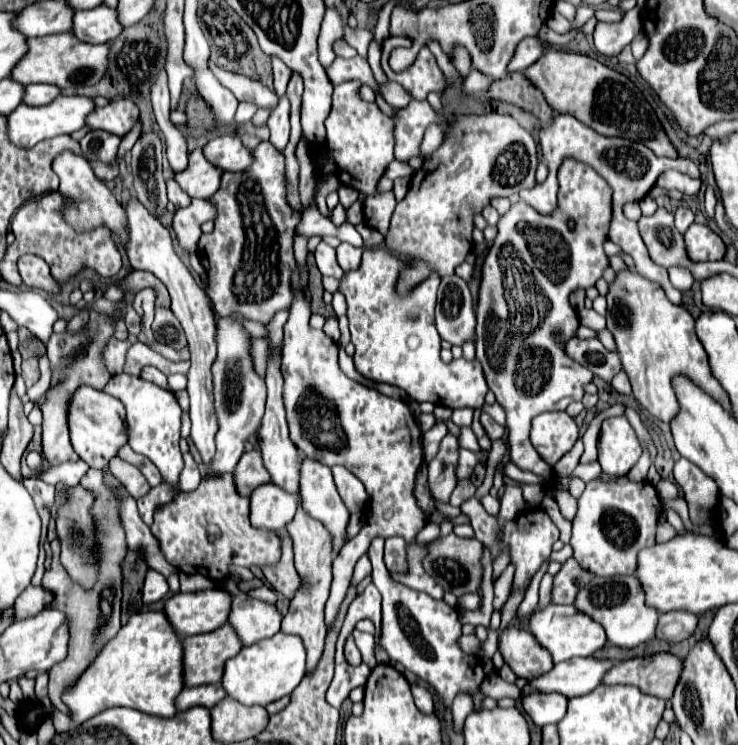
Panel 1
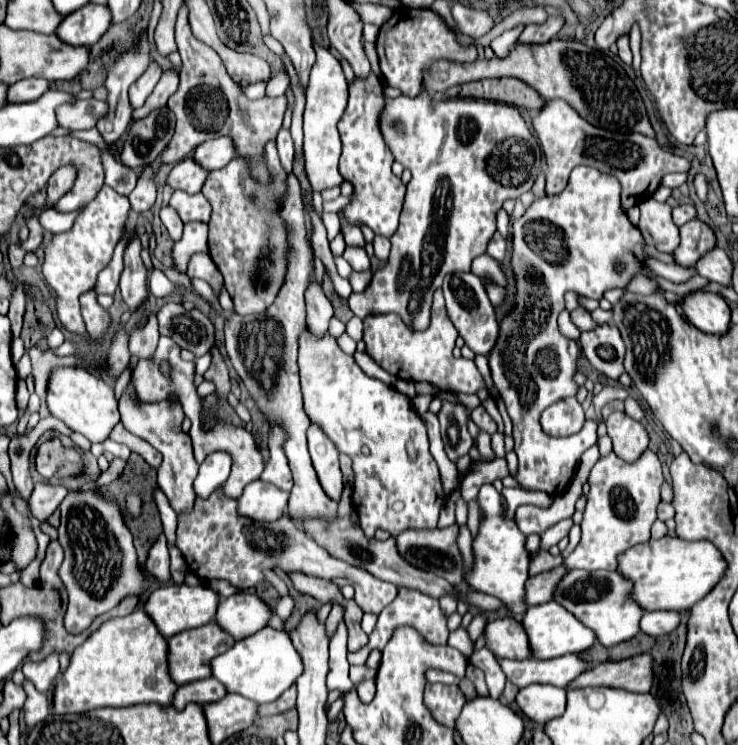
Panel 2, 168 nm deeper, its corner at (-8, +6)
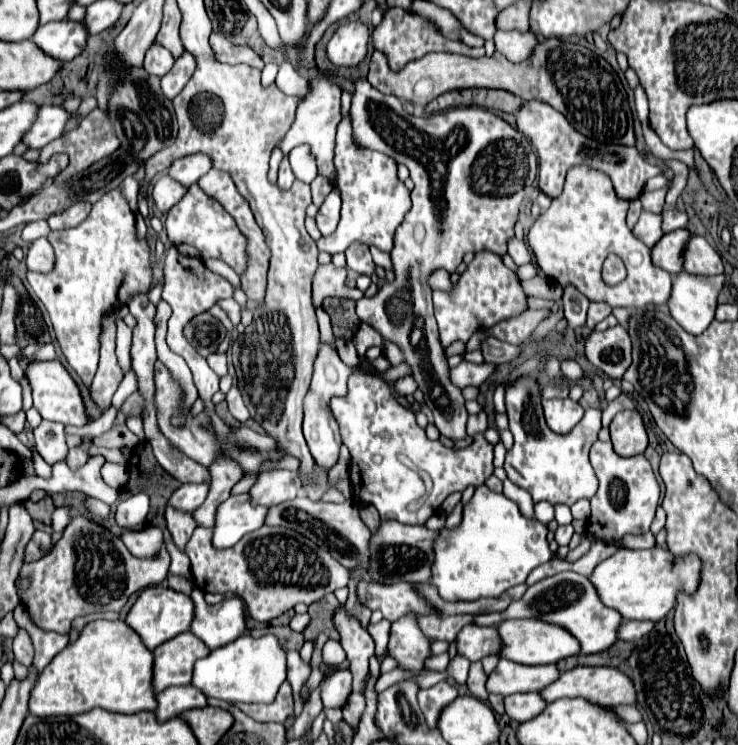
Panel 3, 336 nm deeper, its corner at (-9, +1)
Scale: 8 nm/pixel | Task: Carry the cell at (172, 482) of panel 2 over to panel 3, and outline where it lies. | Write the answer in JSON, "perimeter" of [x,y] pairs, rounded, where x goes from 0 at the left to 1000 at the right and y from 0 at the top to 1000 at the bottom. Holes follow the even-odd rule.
{"perimeter":[[[226,679],[226,709],[234,719],[234,728],[240,730],[240,736],[251,736],[253,722],[262,717],[264,706],[264,695],[259,695],[259,687],[248,687],[248,685],[237,685],[234,679]]]}

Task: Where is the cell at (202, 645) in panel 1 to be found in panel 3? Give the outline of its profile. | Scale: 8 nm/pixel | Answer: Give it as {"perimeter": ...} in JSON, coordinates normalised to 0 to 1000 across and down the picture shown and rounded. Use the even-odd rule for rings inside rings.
{"perimeter":[[[243,851],[207,872],[207,921],[221,929],[229,921],[259,918],[259,899],[270,883],[286,878],[264,851]]]}

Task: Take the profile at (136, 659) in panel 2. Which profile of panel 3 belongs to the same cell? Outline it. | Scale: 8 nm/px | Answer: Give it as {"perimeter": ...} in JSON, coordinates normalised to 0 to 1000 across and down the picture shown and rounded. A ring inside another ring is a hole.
{"perimeter":[[[167,832],[121,835],[102,864],[91,867],[53,905],[42,926],[39,956],[47,961],[102,961],[126,950],[167,958],[210,953],[213,932],[205,921],[205,889],[205,872]]]}

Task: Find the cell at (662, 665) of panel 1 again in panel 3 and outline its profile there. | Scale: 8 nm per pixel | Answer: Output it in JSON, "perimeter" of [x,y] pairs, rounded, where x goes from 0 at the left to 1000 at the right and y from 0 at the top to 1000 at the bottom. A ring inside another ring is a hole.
{"perimeter":[[[785,894],[776,899],[768,899],[757,907],[755,915],[749,915],[747,921],[741,921],[738,926],[733,926],[733,934],[741,942],[752,942],[757,937],[779,937],[779,934],[790,934],[806,945],[814,948],[841,948],[841,945],[863,945],[863,929],[860,929],[860,918],[858,910],[847,905],[847,899],[841,897],[798,897],[798,894]]]}

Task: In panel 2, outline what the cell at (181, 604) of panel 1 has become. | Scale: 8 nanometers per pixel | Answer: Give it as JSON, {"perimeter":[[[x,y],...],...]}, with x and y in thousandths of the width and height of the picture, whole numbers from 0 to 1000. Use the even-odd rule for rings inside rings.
{"perimeter":[[[222,785],[203,796],[195,809],[198,826],[209,834],[220,855],[233,855],[244,847],[274,842],[290,831],[290,817],[295,815],[295,799],[282,788],[255,788],[255,785]]]}

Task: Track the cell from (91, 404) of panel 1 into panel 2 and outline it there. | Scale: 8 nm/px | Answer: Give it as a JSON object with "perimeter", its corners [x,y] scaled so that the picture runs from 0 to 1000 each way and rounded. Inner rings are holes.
{"perimeter":[[[73,493],[62,519],[62,544],[70,560],[87,565],[98,579],[111,581],[125,595],[144,592],[154,570],[163,565],[160,538],[154,536],[154,522],[138,509],[122,503],[108,493]]]}

